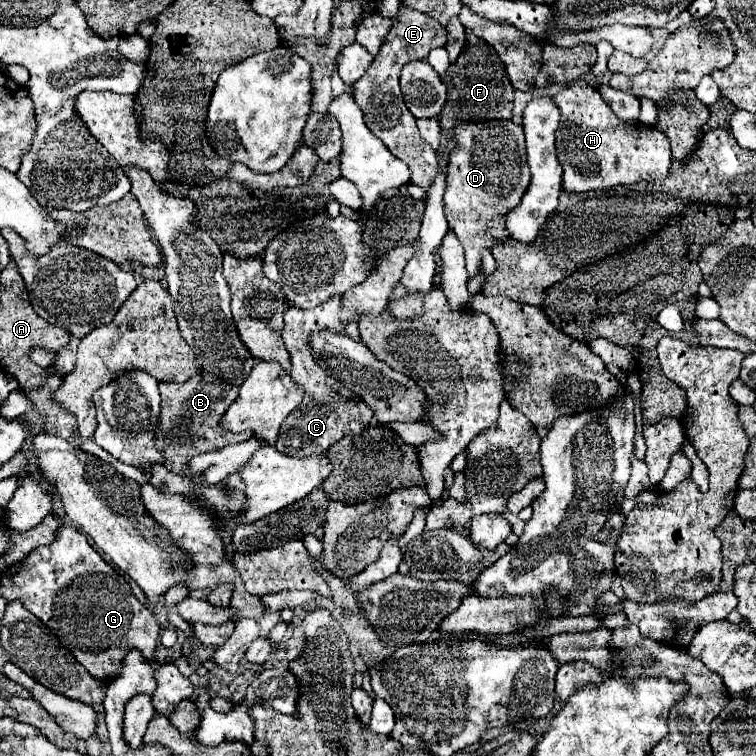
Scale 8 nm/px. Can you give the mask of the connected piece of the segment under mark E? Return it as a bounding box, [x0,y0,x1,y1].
[354,1,446,189]

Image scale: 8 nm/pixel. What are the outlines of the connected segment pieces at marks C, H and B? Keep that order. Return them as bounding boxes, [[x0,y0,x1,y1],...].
[[276,295,374,457],[554,81,672,191],[158,371,252,477]]

